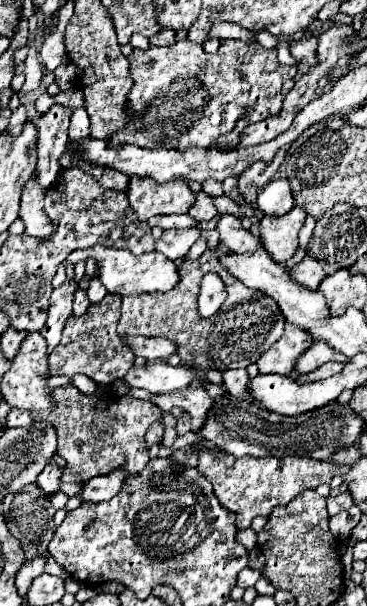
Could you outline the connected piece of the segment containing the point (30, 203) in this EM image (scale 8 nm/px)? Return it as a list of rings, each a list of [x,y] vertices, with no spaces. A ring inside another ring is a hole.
[[[34,180],[26,182],[22,188],[20,220],[24,222],[26,234],[30,234],[30,236],[46,236],[52,232],[50,220],[46,220],[46,214],[42,214],[44,192],[46,190],[40,190],[38,184],[34,184]]]

